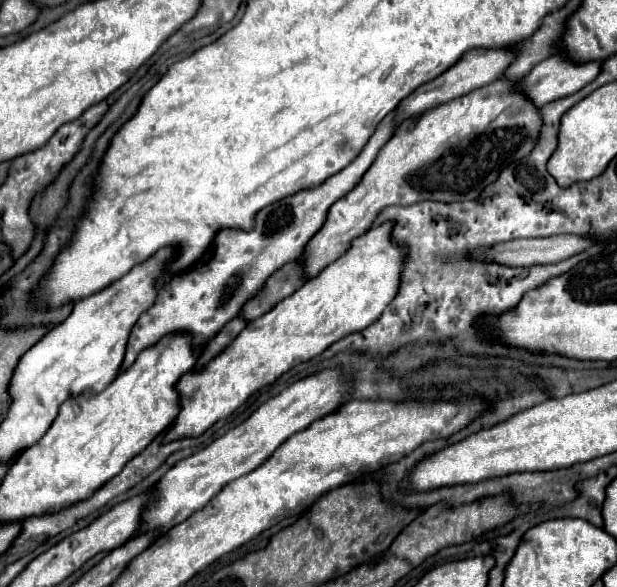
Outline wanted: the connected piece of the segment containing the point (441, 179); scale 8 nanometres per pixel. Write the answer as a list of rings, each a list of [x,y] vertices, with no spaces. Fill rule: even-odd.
[[[502,79],[484,85],[480,89],[474,89],[468,95],[448,101],[436,109],[426,111],[412,129],[408,129],[408,123],[410,121],[402,123],[400,125],[402,129],[398,129],[394,137],[382,147],[382,151],[374,159],[374,165],[370,165],[366,177],[362,177],[362,181],[350,193],[346,193],[346,197],[338,199],[330,207],[330,213],[322,229],[306,243],[302,251],[302,255],[310,259],[310,277],[306,277],[306,281],[316,277],[324,267],[336,261],[348,249],[352,239],[364,235],[384,207],[412,205],[420,201],[454,203],[454,201],[476,199],[486,185],[496,181],[502,167],[506,167],[510,161],[518,157],[526,157],[530,149],[534,149],[542,125],[538,109],[522,93],[514,89],[512,81],[502,81]]]

